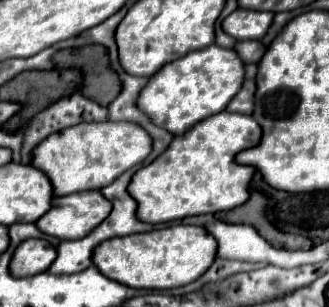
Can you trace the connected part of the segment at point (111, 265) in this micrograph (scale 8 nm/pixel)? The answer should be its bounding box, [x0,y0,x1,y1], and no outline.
[94,226,218,290]

